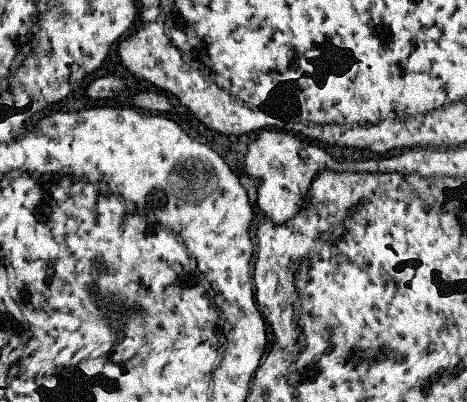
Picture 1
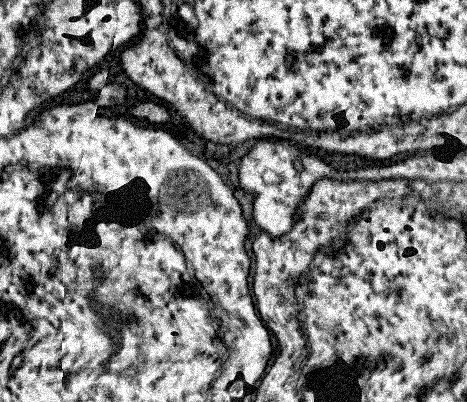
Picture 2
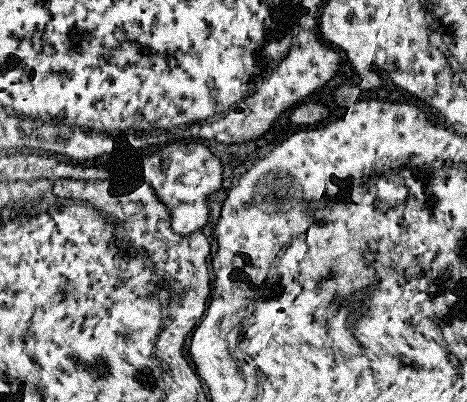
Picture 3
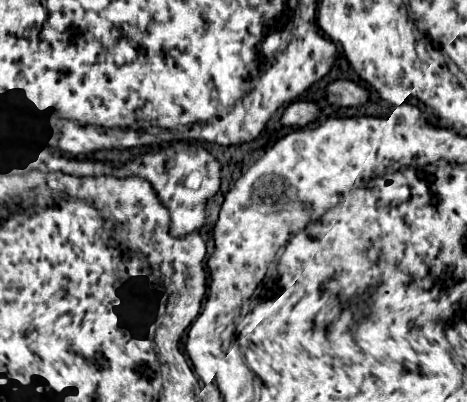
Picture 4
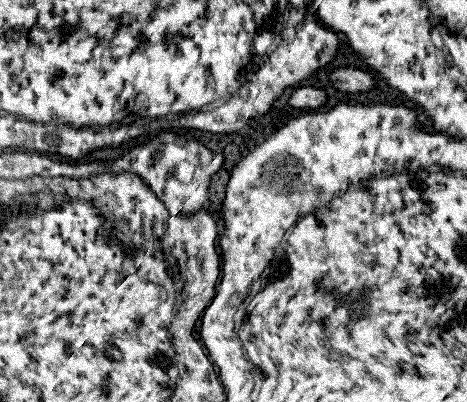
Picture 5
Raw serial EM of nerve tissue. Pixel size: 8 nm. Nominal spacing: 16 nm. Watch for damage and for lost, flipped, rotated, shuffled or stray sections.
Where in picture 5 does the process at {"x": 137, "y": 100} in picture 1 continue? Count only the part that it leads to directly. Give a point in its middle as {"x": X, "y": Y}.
{"x": 310, "y": 98}

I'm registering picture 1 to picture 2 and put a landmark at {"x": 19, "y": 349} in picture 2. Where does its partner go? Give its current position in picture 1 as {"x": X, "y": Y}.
{"x": 16, "y": 359}

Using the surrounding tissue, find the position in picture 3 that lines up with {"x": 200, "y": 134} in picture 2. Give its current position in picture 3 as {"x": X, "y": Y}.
{"x": 262, "y": 135}

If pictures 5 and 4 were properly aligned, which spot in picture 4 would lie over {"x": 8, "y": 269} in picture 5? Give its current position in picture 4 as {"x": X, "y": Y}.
{"x": 8, "y": 270}

